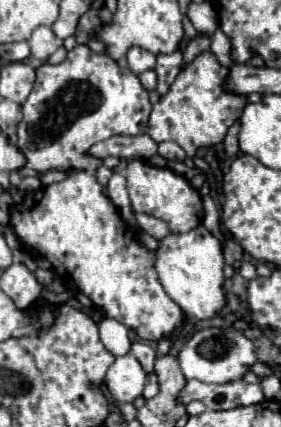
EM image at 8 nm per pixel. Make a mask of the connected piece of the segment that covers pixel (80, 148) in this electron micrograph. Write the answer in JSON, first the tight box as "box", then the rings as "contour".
{"box":[17,46,151,172],"contour":[[[75,46],[61,64],[41,64],[33,90],[21,106],[23,120],[17,124],[17,150],[25,156],[25,168],[35,172],[97,170],[103,160],[89,154],[89,148],[115,134],[147,132],[151,112],[149,94],[131,70],[121,68],[109,56],[91,52],[89,46]]]}

